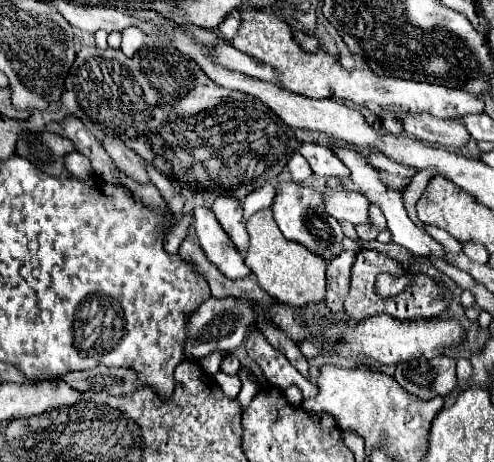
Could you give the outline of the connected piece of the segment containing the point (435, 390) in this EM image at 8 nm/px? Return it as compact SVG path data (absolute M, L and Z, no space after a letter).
M450 356L432 358L432 366L426 358L414 358L398 362L394 380L410 394L430 400L434 396L446 396L456 388L456 360Z

